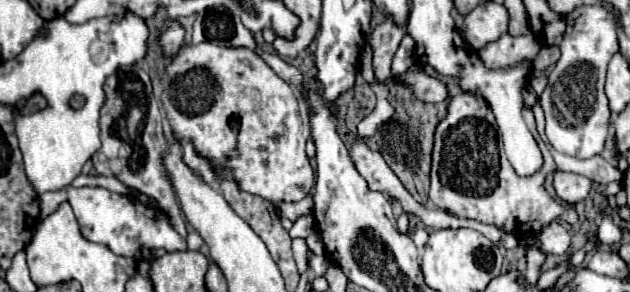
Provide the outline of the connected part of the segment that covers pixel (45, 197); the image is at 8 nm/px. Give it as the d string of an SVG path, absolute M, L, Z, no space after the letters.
M67 185L59 191L43 193L39 197L41 219L47 217L49 213L53 213L61 201L71 203L83 237L91 243L101 243L101 245L109 247L115 255L149 259L149 257L153 257L153 253L159 247L167 249L167 251L185 251L187 249L185 239L171 227L171 223L167 221L167 217L159 209L157 209L157 219L155 219L155 211L151 207L143 205L141 201L133 199L133 197L111 193L103 187L79 187L79 189L75 189L73 185Z

